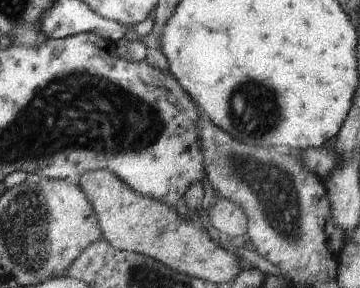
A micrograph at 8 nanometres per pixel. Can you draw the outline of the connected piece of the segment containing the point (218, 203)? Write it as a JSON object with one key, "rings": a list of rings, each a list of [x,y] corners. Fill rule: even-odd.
{"rings":[[[216,196],[214,203],[207,215],[215,229],[218,229],[226,240],[236,235],[243,237],[248,230],[245,212],[227,198]]]}

